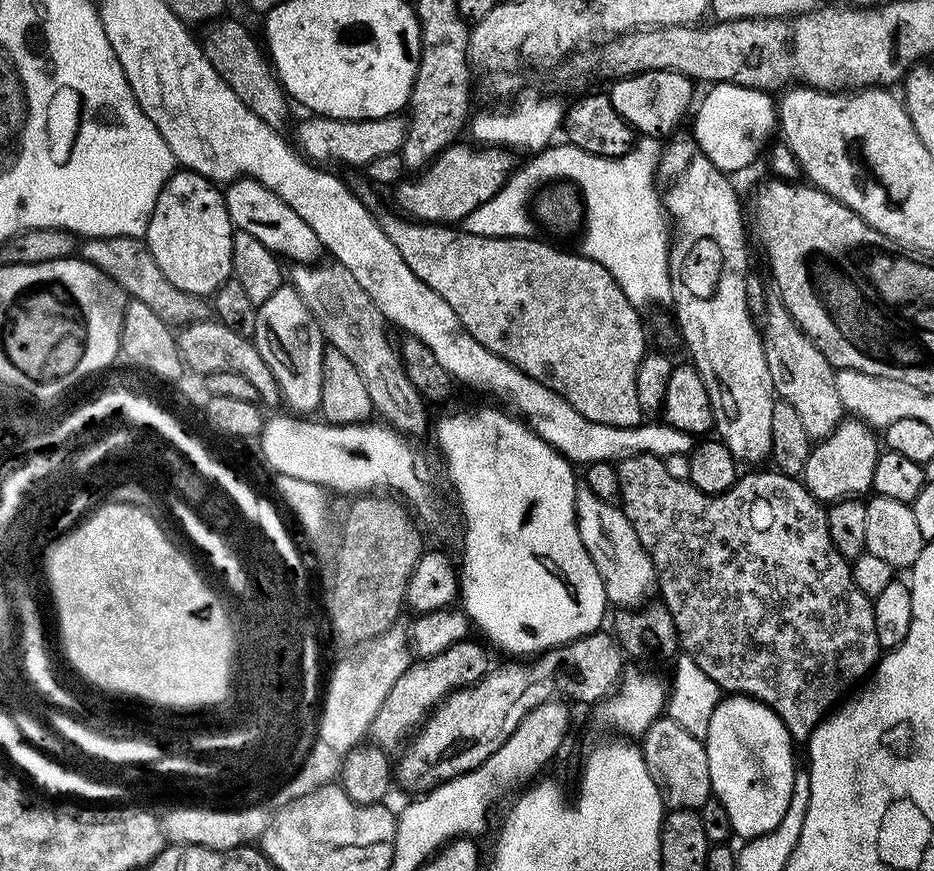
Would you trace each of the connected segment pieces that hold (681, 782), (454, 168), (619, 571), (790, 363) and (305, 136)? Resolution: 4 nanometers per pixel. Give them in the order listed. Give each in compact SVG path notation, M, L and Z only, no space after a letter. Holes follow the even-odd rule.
M669 718L655 720L642 737L642 751L650 778L654 778L660 797L669 809L698 810L707 800L713 799L710 762L706 758L704 741L688 733L678 722Z
M457 142L445 152L439 152L435 160L417 175L421 175L417 180L404 178L395 185L395 207L403 215L425 224L452 226L463 222L469 214L478 210L478 206L482 206L482 202L498 194L514 171L513 153L504 146L473 146L464 143ZM408 192L416 193L408 197Z
M580 486L576 489L576 525L582 546L590 554L598 574L604 580L609 605L617 609L640 608L657 587L656 571L646 550L638 542L638 534L634 534L634 526L630 526L624 509L598 498L589 488Z
M769 303L762 322L763 352L766 354L766 366L769 367L777 397L792 404L796 409L810 439L819 442L831 436L833 430L846 416L845 408L834 385L835 369L832 364L814 346L808 335L793 322L783 304Z
M400 114L377 120L339 120L333 116L317 115L308 119L312 120L304 120L297 126L295 143L309 161L320 166L331 165L328 163L333 160L336 164L349 164L352 168L363 169L383 155L399 153L408 133L408 120Z

